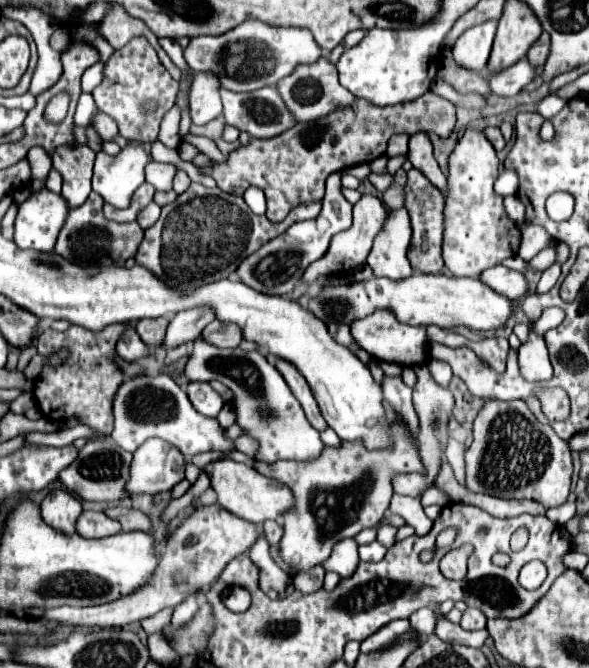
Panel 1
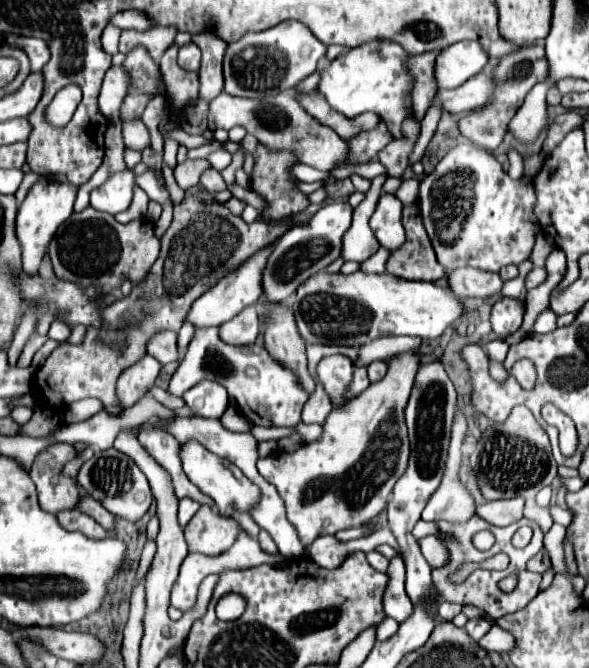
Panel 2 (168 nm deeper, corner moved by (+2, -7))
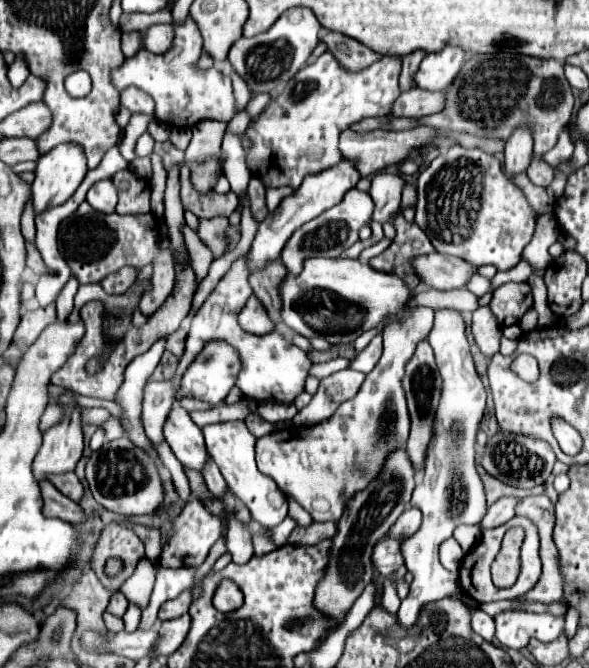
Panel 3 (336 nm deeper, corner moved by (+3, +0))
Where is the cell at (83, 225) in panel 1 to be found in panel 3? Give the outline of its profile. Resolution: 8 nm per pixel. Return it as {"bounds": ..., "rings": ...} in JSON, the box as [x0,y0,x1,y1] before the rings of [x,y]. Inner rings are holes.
{"bounds":[59,201,175,317],"rings":[[[87,201],[61,223],[59,227],[59,251],[65,257],[73,277],[79,285],[99,283],[111,273],[131,265],[131,267],[145,267],[153,263],[151,275],[151,289],[145,291],[139,309],[145,317],[149,317],[173,289],[175,271],[173,271],[173,257],[171,249],[159,247],[159,223],[155,215],[141,213],[141,215],[117,215],[117,213],[101,213],[95,211]]]}

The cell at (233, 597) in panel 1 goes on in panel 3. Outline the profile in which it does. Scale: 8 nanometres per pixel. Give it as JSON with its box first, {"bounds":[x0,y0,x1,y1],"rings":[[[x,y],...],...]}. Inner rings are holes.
{"bounds":[213,581,243,611],"rings":[[[223,581],[215,591],[213,605],[219,611],[235,611],[239,605],[243,605],[243,593],[237,585],[233,585],[233,581]]]}

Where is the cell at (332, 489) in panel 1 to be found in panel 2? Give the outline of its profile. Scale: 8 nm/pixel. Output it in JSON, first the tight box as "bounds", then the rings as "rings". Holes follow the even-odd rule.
{"bounds":[258,352,418,546],"rings":[[[418,352],[392,356],[382,380],[372,382],[344,408],[334,408],[328,414],[318,440],[306,442],[294,452],[276,450],[258,460],[258,472],[276,486],[286,504],[288,520],[298,530],[304,546],[318,536],[360,528],[386,508],[388,496],[408,464],[410,446],[404,408],[418,366]]]}

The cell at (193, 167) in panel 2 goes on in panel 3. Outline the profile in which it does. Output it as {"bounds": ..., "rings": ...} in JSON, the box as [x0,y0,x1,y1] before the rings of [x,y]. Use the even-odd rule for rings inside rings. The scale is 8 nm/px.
{"bounds":[185,121,227,165],"rings":[[[199,121],[193,125],[193,139],[185,151],[185,165],[205,163],[211,157],[217,157],[221,151],[221,139],[227,123],[221,121]]]}

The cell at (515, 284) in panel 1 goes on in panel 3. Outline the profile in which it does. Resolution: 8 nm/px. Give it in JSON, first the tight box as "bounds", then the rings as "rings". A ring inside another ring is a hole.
{"bounds":[413,253,477,289],"rings":[[[431,253],[425,257],[413,259],[413,267],[417,275],[431,285],[433,289],[463,289],[471,281],[471,277],[477,273],[477,267],[467,263],[465,259]]]}

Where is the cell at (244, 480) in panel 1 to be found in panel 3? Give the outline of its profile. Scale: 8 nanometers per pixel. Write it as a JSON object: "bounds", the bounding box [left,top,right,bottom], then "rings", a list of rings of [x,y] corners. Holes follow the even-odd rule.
{"bounds":[163,405,209,473],"rings":[[[179,405],[171,409],[163,433],[165,441],[169,443],[171,451],[181,461],[183,467],[195,469],[199,473],[205,469],[209,459],[205,439],[185,409],[181,409]]]}

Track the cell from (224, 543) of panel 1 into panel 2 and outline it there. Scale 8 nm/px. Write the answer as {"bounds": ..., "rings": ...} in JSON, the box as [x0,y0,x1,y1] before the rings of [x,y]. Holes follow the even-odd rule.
{"bounds":[184,506,240,556],"rings":[[[200,506],[184,528],[188,552],[218,556],[234,544],[238,530],[240,526],[232,518],[220,516],[210,506]]]}

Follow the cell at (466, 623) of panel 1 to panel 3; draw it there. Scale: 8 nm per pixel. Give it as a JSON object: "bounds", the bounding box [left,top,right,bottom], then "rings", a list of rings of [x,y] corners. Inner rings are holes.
{"bounds":[471,609,495,641],"rings":[[[475,609],[475,611],[473,611],[471,627],[473,627],[473,631],[475,631],[477,635],[481,635],[481,637],[487,639],[487,641],[491,641],[493,635],[495,635],[495,623],[493,623],[493,619],[491,619],[487,613],[483,613],[481,609]]]}

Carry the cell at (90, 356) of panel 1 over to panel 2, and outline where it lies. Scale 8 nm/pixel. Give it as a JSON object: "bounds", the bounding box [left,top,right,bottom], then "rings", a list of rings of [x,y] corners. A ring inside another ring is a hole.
{"bounds":[36,196,290,410],"rings":[[[188,196],[182,204],[174,206],[174,220],[160,240],[162,250],[160,250],[158,260],[150,268],[146,282],[140,286],[134,286],[130,296],[120,298],[114,304],[102,308],[102,320],[106,320],[106,328],[88,328],[86,340],[78,346],[72,346],[66,342],[60,344],[48,356],[44,366],[38,368],[36,384],[38,384],[40,394],[44,396],[46,404],[52,408],[64,408],[64,406],[68,406],[76,400],[82,400],[82,398],[98,398],[106,404],[108,410],[114,410],[114,406],[116,406],[116,380],[130,364],[136,364],[142,356],[146,356],[146,340],[150,340],[150,336],[162,332],[162,330],[178,332],[184,324],[186,312],[190,310],[194,300],[198,300],[198,296],[202,296],[202,292],[212,288],[228,272],[236,270],[246,258],[250,258],[262,246],[280,238],[286,230],[290,230],[290,224],[274,224],[274,226],[268,226],[264,222],[246,224],[240,216],[234,216],[228,208],[218,206],[218,204],[206,206],[192,196]]]}

